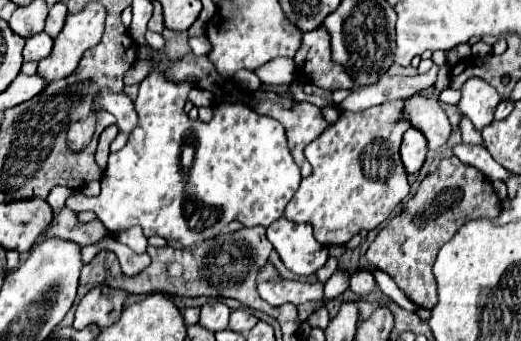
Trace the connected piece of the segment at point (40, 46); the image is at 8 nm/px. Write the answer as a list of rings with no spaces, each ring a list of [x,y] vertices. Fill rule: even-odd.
[[[36,33],[26,39],[24,47],[24,61],[42,61],[52,51],[52,37],[46,33]]]

